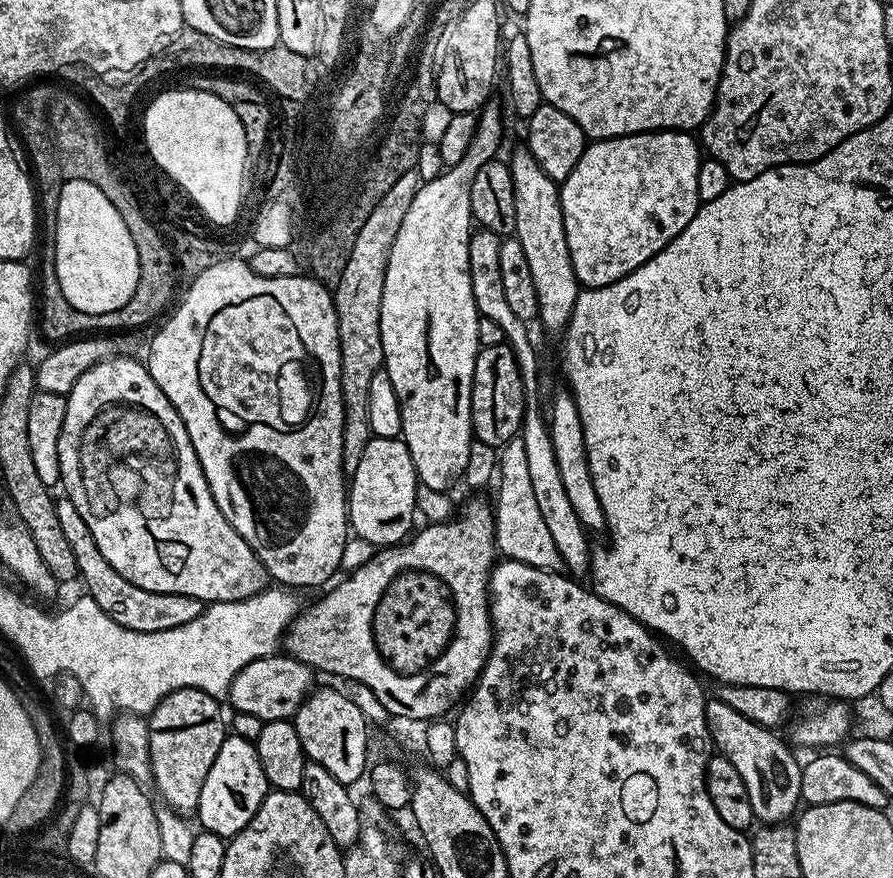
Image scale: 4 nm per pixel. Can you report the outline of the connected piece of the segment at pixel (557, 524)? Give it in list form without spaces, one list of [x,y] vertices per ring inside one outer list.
[[[529,399],[524,409],[522,439],[526,450],[526,466],[530,474],[532,497],[538,502],[538,510],[544,519],[544,529],[548,532],[551,543],[560,551],[569,573],[587,573],[590,568],[589,533],[582,526],[578,514],[574,514],[574,506],[570,506],[570,498],[566,498],[566,489],[562,486],[562,478],[558,475],[558,462],[554,462],[554,446],[550,442],[545,413],[539,412],[540,404]]]

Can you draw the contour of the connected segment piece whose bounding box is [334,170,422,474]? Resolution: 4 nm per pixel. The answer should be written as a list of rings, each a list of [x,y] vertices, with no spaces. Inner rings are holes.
[[[413,170],[402,176],[386,191],[370,211],[366,222],[358,230],[354,248],[342,271],[338,288],[334,291],[338,338],[340,339],[340,397],[344,403],[342,422],[342,458],[345,473],[358,470],[358,461],[372,441],[370,430],[370,382],[384,366],[382,350],[382,290],[386,286],[386,266],[390,262],[390,250],[398,230],[402,230],[402,218],[414,202],[414,194],[420,189],[422,179]]]

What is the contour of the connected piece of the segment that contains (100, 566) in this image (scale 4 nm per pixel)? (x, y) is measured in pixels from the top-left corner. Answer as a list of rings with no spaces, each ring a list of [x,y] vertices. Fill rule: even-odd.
[[[66,498],[56,500],[56,509],[58,510],[58,522],[62,522],[62,530],[66,530],[66,538],[74,550],[74,558],[78,558],[78,576],[86,587],[87,595],[92,597],[98,606],[118,626],[126,626],[126,630],[138,630],[139,632],[157,632],[158,630],[174,630],[174,626],[186,626],[186,622],[194,622],[204,613],[206,607],[205,601],[198,598],[190,598],[190,594],[162,594],[161,592],[151,592],[142,590],[142,586],[134,586],[106,558],[102,558],[102,550],[94,542],[90,534],[90,526],[86,526],[82,514]]]

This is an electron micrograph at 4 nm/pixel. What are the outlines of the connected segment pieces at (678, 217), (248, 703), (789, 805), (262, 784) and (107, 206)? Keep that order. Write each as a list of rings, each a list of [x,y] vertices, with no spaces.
[[[639,132],[633,136],[614,136],[610,140],[598,140],[585,147],[582,158],[578,158],[578,166],[574,166],[574,170],[570,170],[568,177],[559,185],[566,242],[570,246],[570,262],[574,266],[577,281],[584,288],[610,286],[626,278],[626,274],[638,270],[650,258],[654,258],[654,254],[662,251],[674,237],[682,234],[682,230],[686,230],[690,218],[694,218],[702,203],[698,198],[698,166],[701,159],[702,148],[697,137],[687,132]]]
[[[287,654],[263,656],[250,666],[246,666],[234,678],[226,697],[227,703],[233,704],[233,709],[242,714],[254,714],[254,718],[265,722],[270,720],[292,720],[300,709],[300,704],[313,691],[313,669],[298,662]]]
[[[719,698],[707,701],[706,722],[715,751],[726,757],[734,765],[734,770],[738,770],[742,782],[746,782],[746,794],[750,794],[753,817],[761,825],[791,821],[802,804],[802,764],[801,761],[796,761],[789,741],[785,737],[784,741],[782,737],[776,736],[780,734],[773,729],[758,726],[758,722],[750,722],[750,718],[742,718],[738,710],[726,706],[726,702]]]
[[[225,735],[218,750],[218,758],[214,758],[214,766],[210,766],[206,782],[202,782],[198,809],[199,827],[223,838],[237,836],[248,825],[250,818],[254,818],[258,806],[262,806],[269,791],[270,785],[258,762],[255,743],[246,738]]]
[[[66,181],[56,202],[54,219],[56,219],[54,271],[58,274],[58,282],[62,286],[66,302],[70,302],[74,310],[86,314],[106,314],[127,309],[130,298],[136,293],[140,277],[138,250],[134,250],[134,238],[130,238],[127,219],[122,214],[118,214],[114,202],[110,202],[110,198],[106,198],[106,194],[90,182]]]

